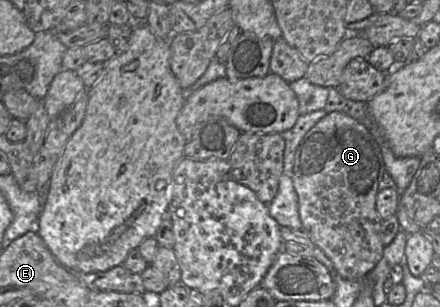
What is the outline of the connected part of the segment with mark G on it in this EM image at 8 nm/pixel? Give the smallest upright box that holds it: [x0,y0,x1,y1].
[293,111,385,280]

